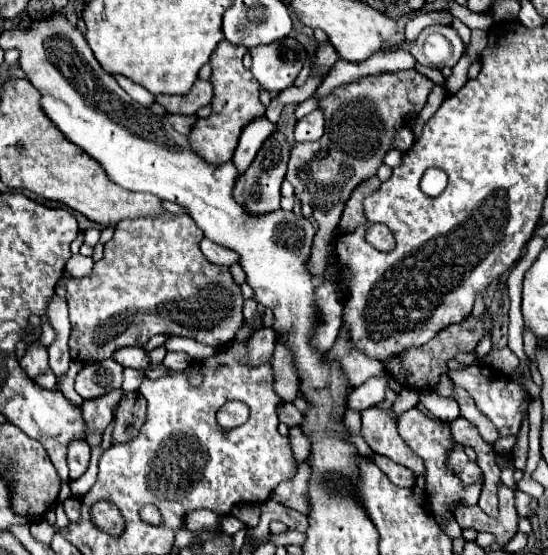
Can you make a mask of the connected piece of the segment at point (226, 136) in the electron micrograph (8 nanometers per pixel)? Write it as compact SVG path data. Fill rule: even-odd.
M220 41L210 57L212 65L212 77L210 83L214 85L214 99L212 99L212 113L206 119L198 119L188 139L192 141L192 147L196 147L196 153L204 157L206 161L212 161L214 165L222 165L232 159L234 149L238 145L238 137L250 121L264 117L266 107L258 99L260 83L254 79L252 71L242 65L242 57L248 53L242 45L232 45L230 41Z

